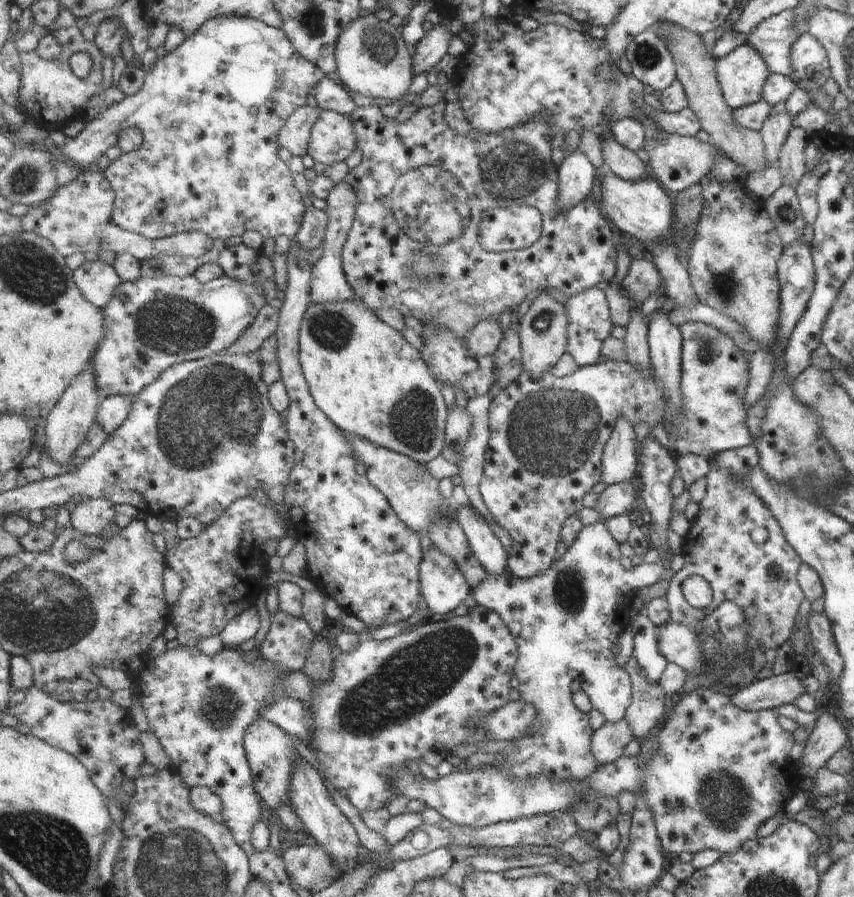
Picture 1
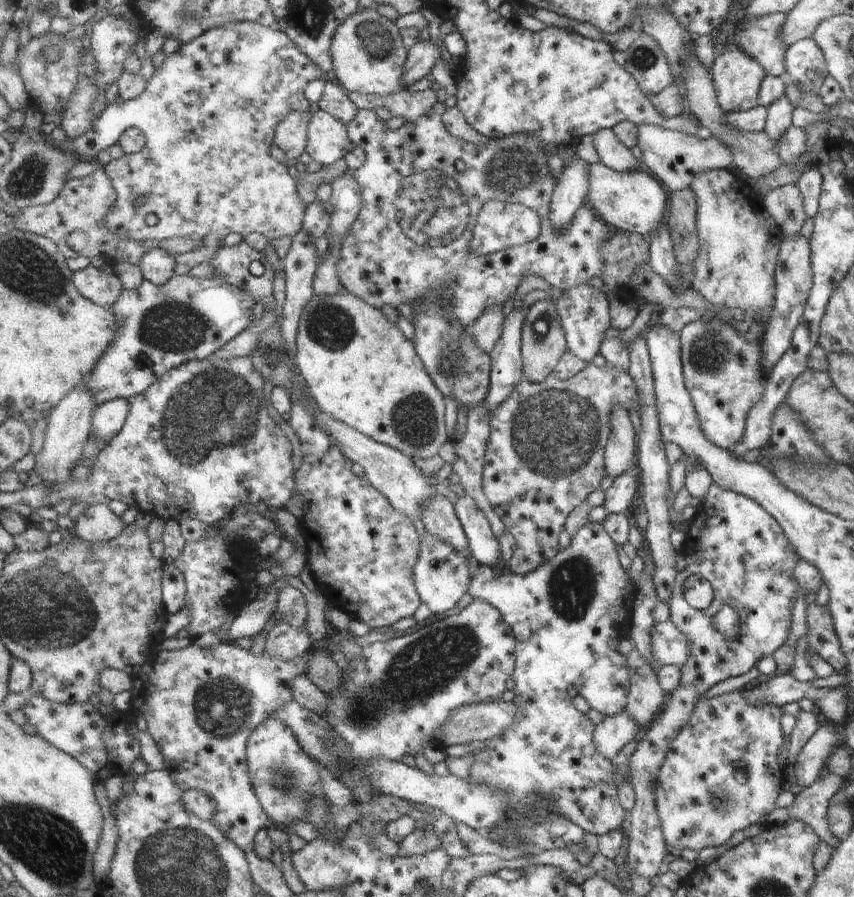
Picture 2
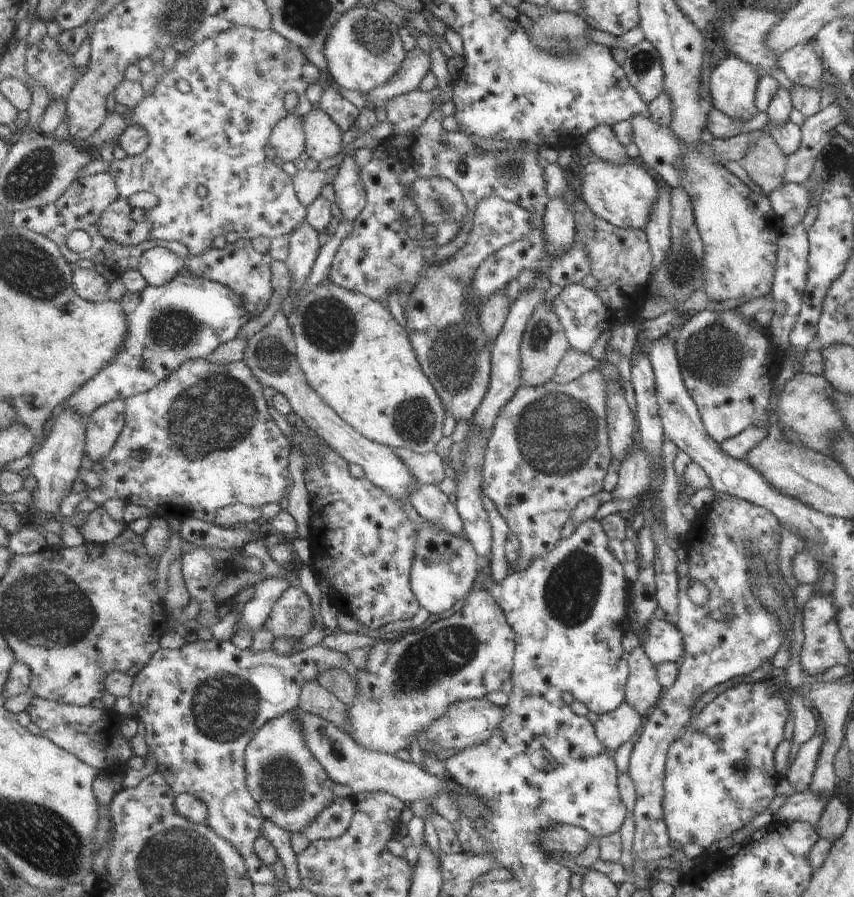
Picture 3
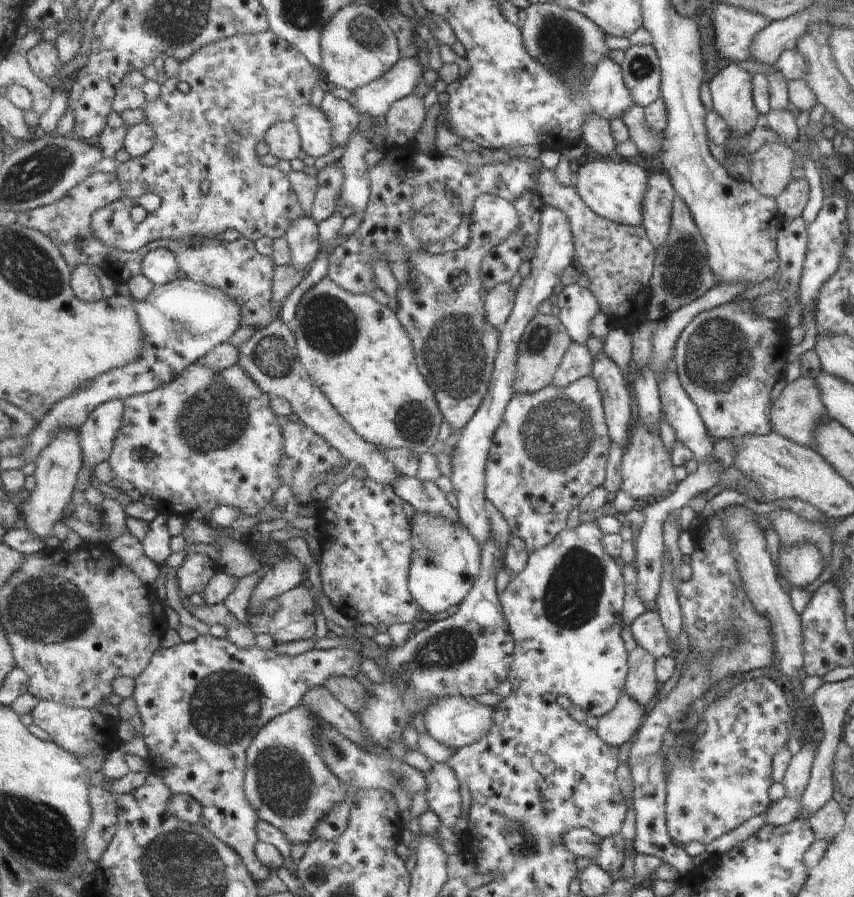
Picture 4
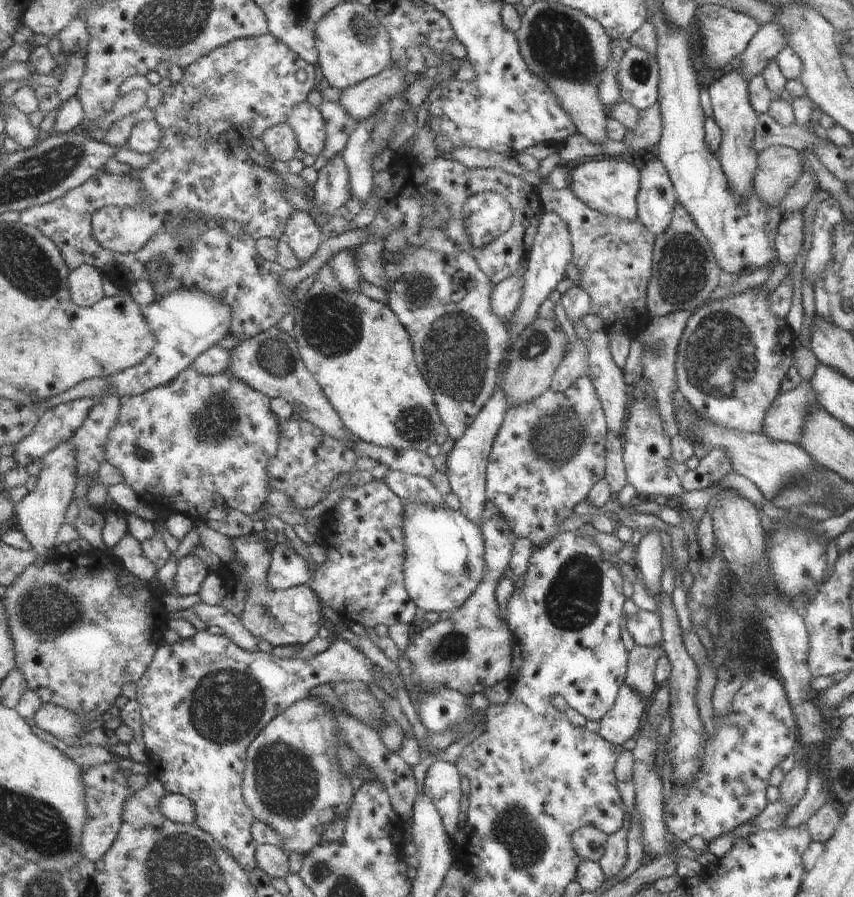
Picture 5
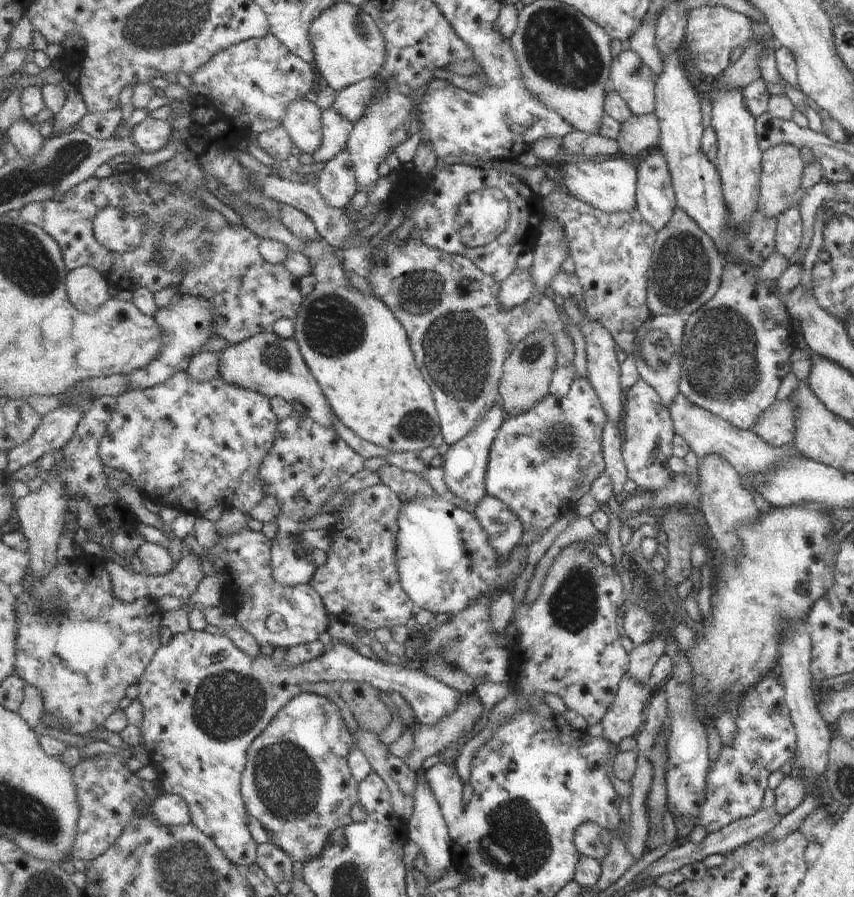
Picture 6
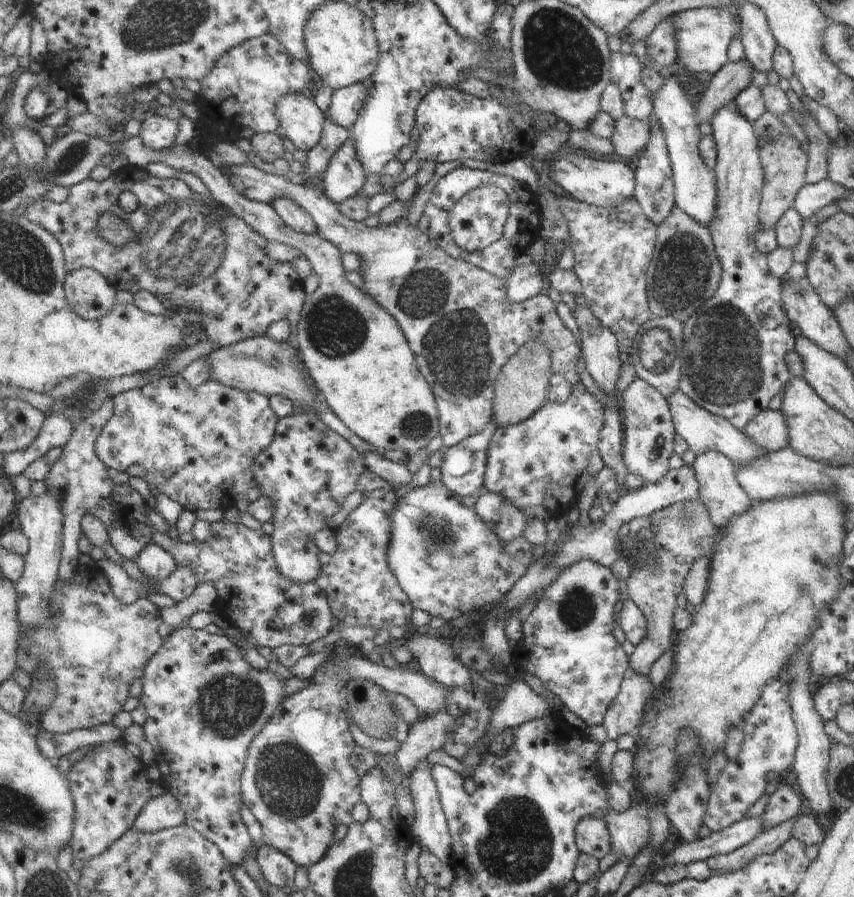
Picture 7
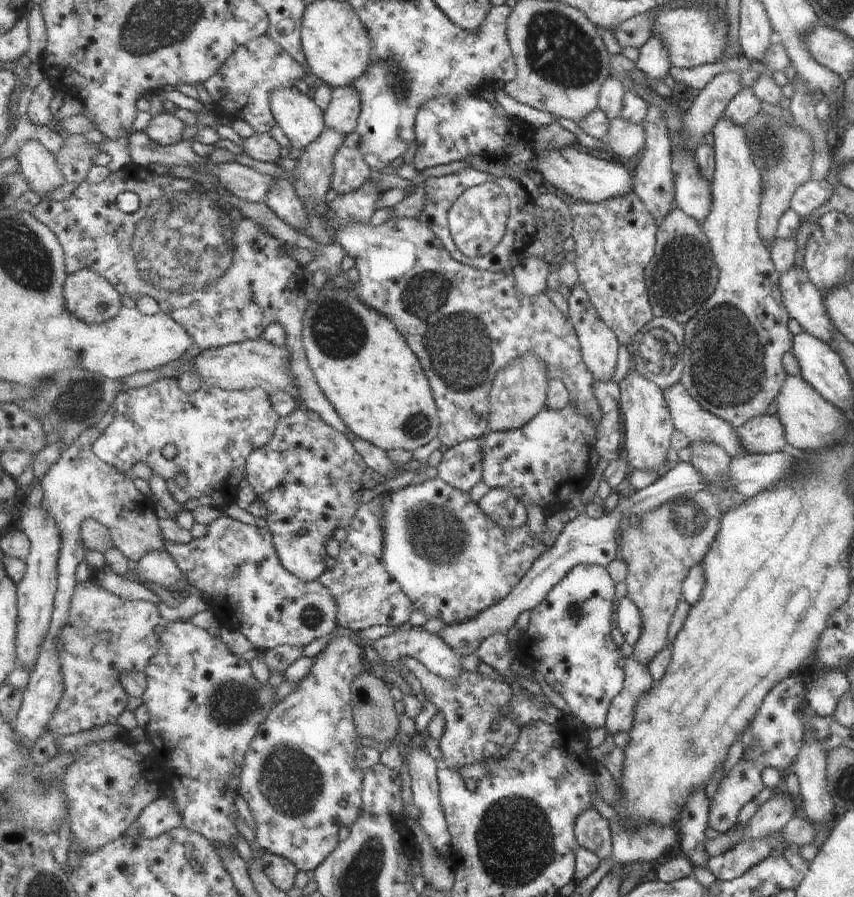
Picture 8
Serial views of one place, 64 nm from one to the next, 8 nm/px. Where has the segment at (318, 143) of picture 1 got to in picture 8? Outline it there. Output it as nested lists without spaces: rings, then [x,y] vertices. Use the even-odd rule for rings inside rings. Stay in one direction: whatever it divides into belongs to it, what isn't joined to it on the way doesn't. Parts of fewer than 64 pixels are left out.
[[[295,87],[271,92],[271,110],[293,148],[307,148],[326,129],[324,110]]]

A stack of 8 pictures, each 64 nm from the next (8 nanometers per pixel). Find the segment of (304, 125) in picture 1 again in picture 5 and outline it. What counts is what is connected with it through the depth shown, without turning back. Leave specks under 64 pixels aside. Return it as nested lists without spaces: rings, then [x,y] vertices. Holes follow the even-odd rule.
[[[281,123],[269,129],[262,136],[268,159],[289,162],[295,158],[295,152],[300,149],[295,130],[287,123]]]

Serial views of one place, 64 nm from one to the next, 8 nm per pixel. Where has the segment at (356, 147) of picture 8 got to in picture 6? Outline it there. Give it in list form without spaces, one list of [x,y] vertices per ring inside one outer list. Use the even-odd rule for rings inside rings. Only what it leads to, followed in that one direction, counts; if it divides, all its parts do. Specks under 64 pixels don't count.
[[[347,148],[327,162],[316,175],[315,184],[329,206],[346,209],[359,190],[355,166]]]

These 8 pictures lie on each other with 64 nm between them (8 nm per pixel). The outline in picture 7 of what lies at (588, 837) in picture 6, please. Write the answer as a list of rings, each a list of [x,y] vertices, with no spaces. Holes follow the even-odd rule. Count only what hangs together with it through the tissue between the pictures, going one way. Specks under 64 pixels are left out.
[[[593,816],[583,818],[577,824],[576,842],[582,853],[603,859],[612,849],[612,836],[607,822]]]

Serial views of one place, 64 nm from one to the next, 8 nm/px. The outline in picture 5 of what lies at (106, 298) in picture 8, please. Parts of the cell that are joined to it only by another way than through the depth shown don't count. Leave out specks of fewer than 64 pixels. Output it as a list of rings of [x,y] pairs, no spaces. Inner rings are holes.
[[[91,265],[73,269],[69,278],[69,290],[77,306],[95,306],[105,298],[102,272]]]

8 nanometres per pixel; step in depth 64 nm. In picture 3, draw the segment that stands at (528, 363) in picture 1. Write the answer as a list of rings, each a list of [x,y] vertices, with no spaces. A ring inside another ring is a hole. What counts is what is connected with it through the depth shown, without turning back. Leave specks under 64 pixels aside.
[[[551,302],[538,306],[529,320],[522,340],[521,368],[524,384],[533,388],[547,384],[554,377],[555,371],[571,347],[570,339],[563,323],[559,320],[559,315],[551,310]]]

